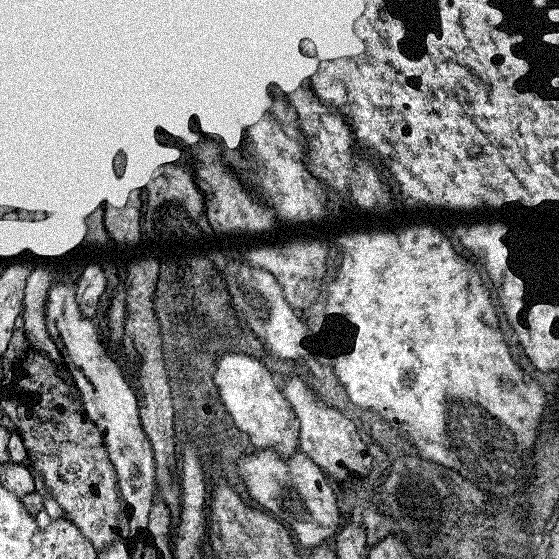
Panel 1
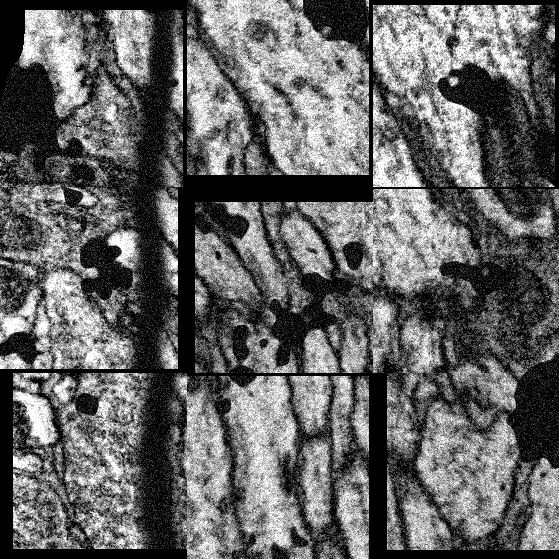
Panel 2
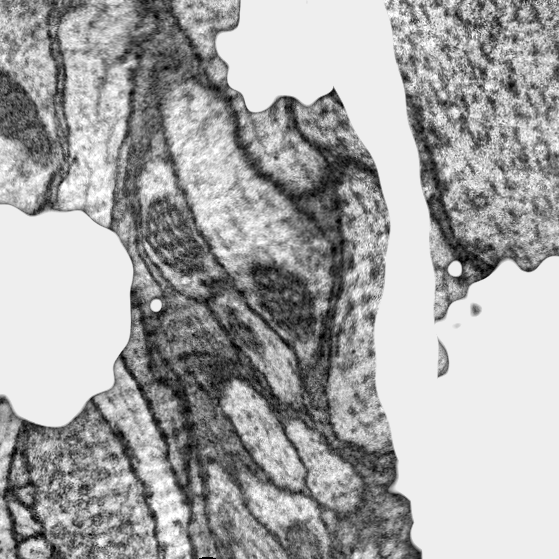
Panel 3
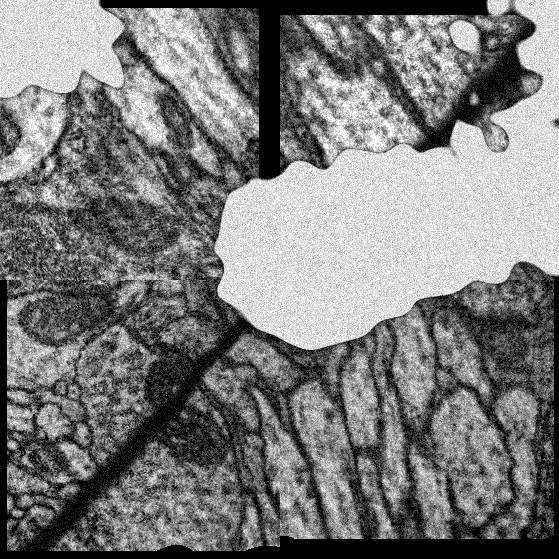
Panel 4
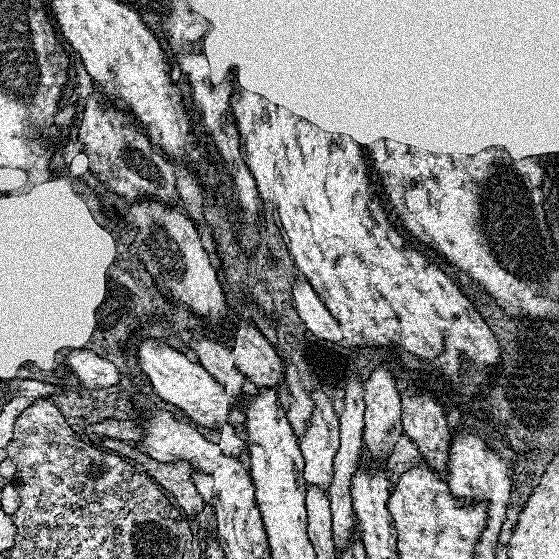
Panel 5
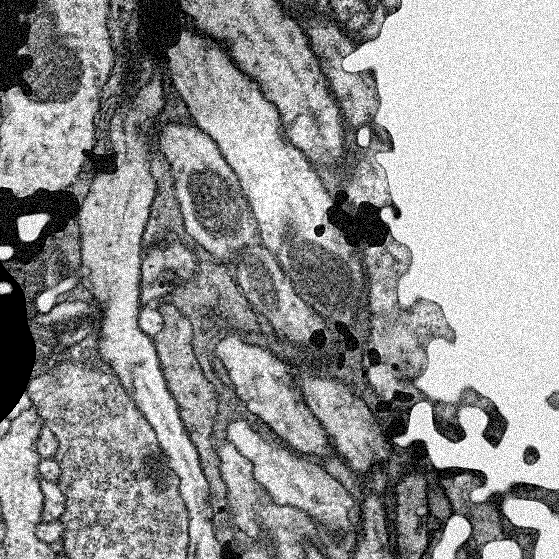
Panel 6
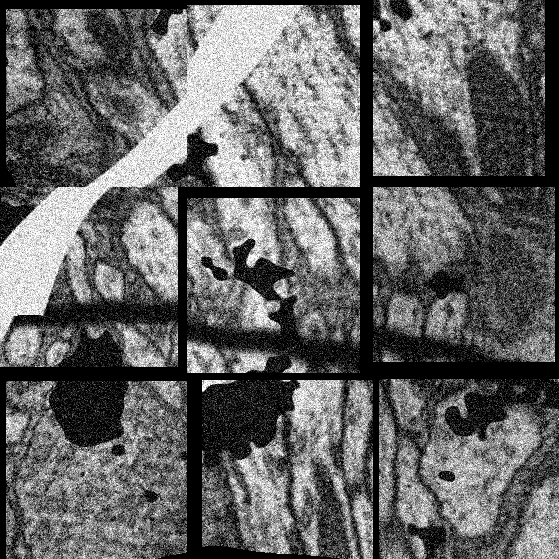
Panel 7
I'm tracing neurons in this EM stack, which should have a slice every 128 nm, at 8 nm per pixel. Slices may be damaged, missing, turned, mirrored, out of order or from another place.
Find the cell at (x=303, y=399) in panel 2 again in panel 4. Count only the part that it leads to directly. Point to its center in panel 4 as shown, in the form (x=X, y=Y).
(x=360, y=397)

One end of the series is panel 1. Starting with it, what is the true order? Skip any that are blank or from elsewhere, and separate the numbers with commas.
1, 3, 6, 4, 5, 2, 7

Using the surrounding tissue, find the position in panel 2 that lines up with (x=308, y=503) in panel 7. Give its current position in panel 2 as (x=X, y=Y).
(x=248, y=523)

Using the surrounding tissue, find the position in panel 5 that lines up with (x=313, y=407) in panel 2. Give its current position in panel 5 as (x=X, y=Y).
(x=317, y=444)

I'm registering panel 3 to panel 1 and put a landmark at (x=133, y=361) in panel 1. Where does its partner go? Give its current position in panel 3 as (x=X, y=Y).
(x=165, y=408)

